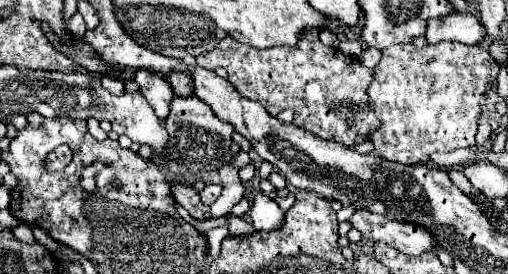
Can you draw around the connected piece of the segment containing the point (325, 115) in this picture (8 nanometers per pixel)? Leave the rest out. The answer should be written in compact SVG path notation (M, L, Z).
M309 29L295 49L273 47L259 51L237 43L233 37L225 37L211 53L199 55L197 65L203 69L227 69L227 79L243 97L261 103L271 115L291 107L297 127L345 147L367 141L371 129L379 125L367 97L373 69L363 67L359 59L347 57L339 49L325 47L319 41L317 29Z

